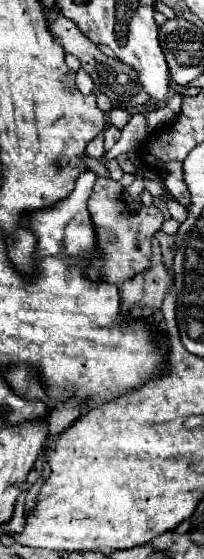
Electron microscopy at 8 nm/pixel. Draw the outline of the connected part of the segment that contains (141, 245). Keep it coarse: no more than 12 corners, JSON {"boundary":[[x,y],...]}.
{"boundary":[[97,176],[89,212],[99,254],[89,278],[121,286],[149,268],[155,206],[133,214]]}

